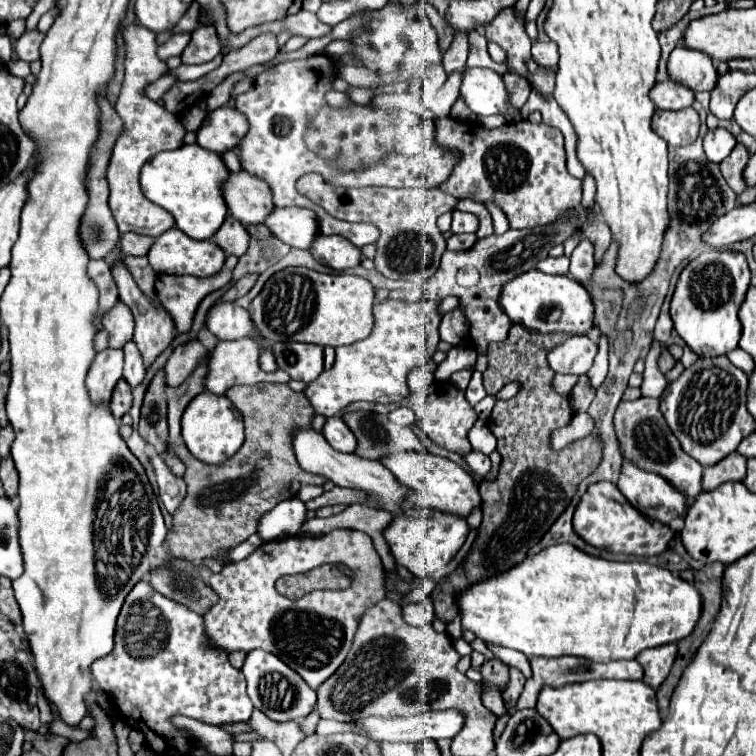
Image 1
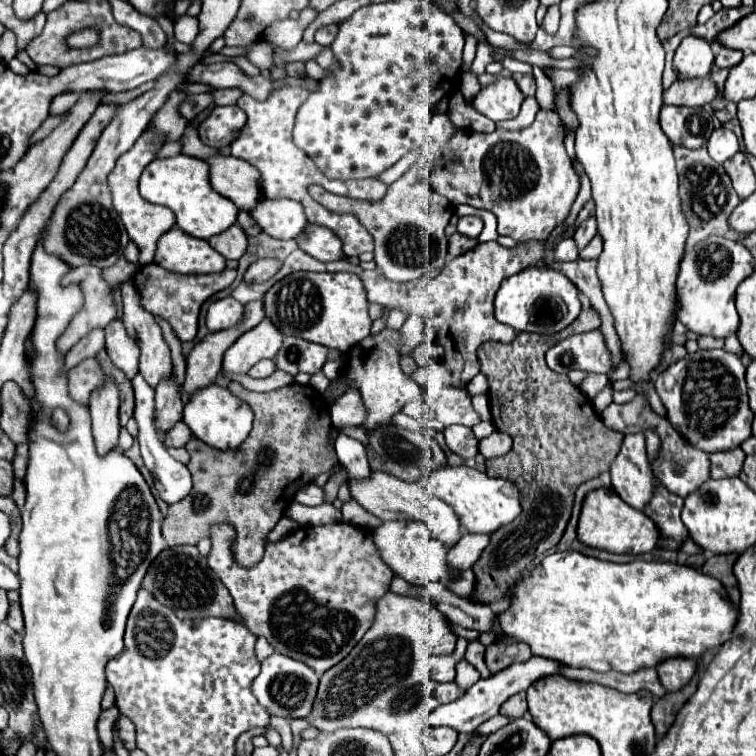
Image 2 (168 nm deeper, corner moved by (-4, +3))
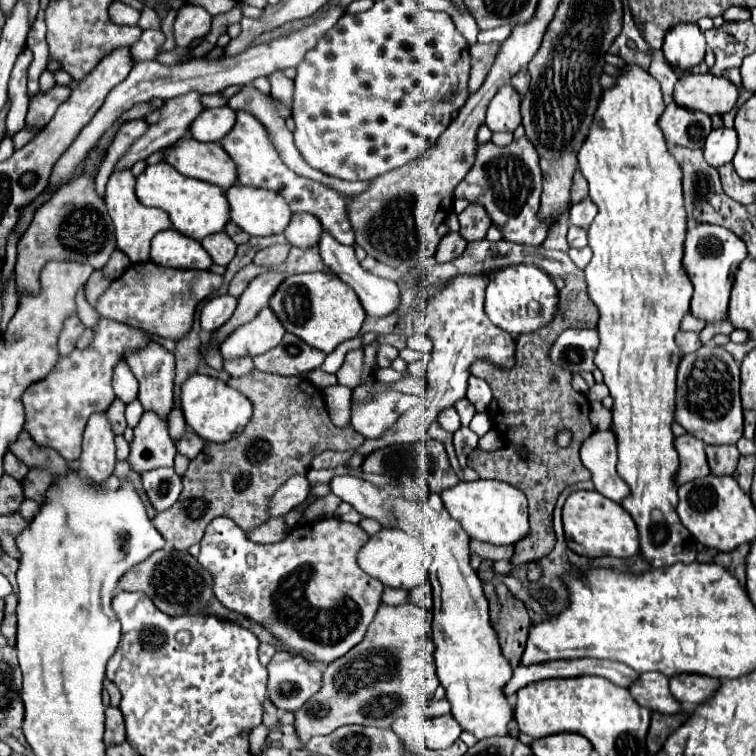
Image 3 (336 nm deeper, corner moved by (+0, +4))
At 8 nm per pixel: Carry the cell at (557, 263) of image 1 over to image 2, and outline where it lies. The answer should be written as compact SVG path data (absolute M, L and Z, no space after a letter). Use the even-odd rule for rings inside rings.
M572 238L562 240L562 242L554 248L554 260L568 262L568 260L576 260L576 258L578 258L578 248L576 248L576 242L574 242Z

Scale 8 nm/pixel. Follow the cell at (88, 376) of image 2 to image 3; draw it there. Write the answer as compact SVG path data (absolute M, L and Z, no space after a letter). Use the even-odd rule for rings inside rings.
M100 319L94 327L96 337L90 347L74 349L68 357L60 357L56 367L42 381L32 383L24 395L22 403L26 409L24 429L36 439L38 445L48 445L56 449L66 461L74 461L82 453L82 431L92 413L106 411L114 399L112 389L112 369L124 357L126 349L136 349L148 343L148 337L130 325L116 323L112 319Z

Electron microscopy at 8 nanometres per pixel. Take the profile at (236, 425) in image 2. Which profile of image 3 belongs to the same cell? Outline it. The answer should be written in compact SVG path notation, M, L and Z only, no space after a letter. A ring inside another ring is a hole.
M194 373L192 377L188 377L188 381L182 385L180 405L182 405L186 425L198 437L202 437L204 441L212 441L212 443L226 443L232 437L240 435L242 429L246 427L246 421L252 415L252 405L240 391L232 389L220 379L200 375L200 373Z

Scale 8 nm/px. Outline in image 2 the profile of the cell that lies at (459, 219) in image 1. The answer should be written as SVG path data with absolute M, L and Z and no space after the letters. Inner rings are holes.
M462 216L458 220L458 232L468 238L478 238L482 232L482 218L478 216Z

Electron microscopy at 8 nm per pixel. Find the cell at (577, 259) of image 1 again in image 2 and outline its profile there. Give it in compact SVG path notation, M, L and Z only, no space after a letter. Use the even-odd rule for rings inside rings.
M592 216L592 218L588 218L588 220L584 220L578 228L576 228L576 234L574 234L574 240L576 240L576 244L578 244L578 248L582 250L592 238L596 236L596 218Z

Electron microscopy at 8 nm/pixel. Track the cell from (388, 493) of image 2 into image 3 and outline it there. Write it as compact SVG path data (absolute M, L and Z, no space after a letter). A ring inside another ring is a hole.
M394 497L388 501L392 509L392 519L398 527L416 527L416 531L426 539L428 551L432 555L432 567L428 571L430 583L434 587L434 645L436 645L436 677L446 689L446 699L452 705L452 715L456 721L462 725L464 731L470 731L478 739L494 737L494 735L506 735L508 725L512 721L512 707L502 693L502 687L506 681L512 677L512 667L504 659L498 647L496 633L490 627L488 621L488 601L482 591L482 583L478 579L478 573L470 567L470 557L468 557L468 543L470 537L460 529L460 523L450 517L450 513L438 513L434 511L428 501L408 501L402 497Z

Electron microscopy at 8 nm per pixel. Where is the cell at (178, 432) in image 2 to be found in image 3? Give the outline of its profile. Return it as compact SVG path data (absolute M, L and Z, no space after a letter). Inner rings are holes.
M190 429L190 431L184 431L184 435L182 435L180 439L174 441L174 445L176 445L178 453L182 453L182 455L194 459L194 457L202 451L204 441L202 441L202 439L200 439L200 437Z

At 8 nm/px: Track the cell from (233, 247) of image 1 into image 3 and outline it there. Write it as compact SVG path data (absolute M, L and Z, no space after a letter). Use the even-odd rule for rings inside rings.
M226 231L208 235L202 241L202 247L210 253L214 263L218 263L218 265L228 265L236 255L236 243L230 239L230 235Z

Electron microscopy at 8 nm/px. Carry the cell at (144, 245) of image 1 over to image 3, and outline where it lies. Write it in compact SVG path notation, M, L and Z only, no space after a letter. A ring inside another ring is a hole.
M116 249L116 251L112 253L112 257L110 257L110 261L106 263L104 273L110 275L110 277L120 277L120 273L124 273L124 269L128 269L128 265L130 265L128 257Z

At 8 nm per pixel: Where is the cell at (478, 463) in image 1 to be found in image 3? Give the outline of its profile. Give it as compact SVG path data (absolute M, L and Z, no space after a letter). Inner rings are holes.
M454 407L444 409L444 411L438 415L438 423L440 423L440 427L442 427L444 431L448 431L448 433L452 433L452 435L460 429L460 417L458 417L458 413L456 413Z

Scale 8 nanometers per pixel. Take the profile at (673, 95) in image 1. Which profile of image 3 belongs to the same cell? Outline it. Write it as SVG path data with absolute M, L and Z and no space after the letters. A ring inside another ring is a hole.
M684 73L674 87L674 101L680 107L722 115L734 107L738 89L726 79L712 73Z

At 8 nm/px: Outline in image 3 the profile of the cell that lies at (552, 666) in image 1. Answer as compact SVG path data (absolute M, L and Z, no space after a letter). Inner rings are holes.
M644 673L640 675L640 681L628 689L630 695L642 705L648 707L650 711L660 711L660 713L680 713L682 705L672 697L668 689L668 677L660 673Z

